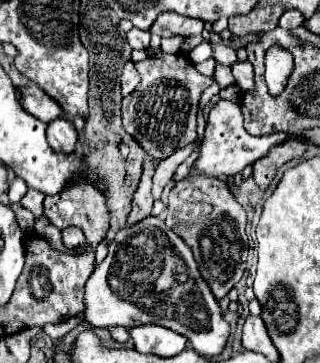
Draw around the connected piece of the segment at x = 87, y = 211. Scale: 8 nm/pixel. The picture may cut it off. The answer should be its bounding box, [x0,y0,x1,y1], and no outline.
[45,178,109,246]

